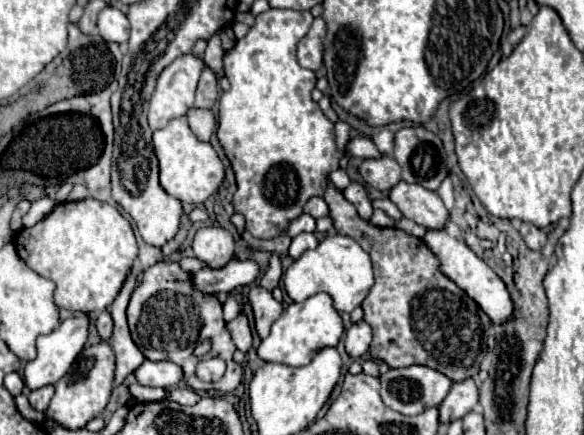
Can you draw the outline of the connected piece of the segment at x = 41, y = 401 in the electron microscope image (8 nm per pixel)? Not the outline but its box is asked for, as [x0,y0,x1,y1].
[28,386,54,412]

